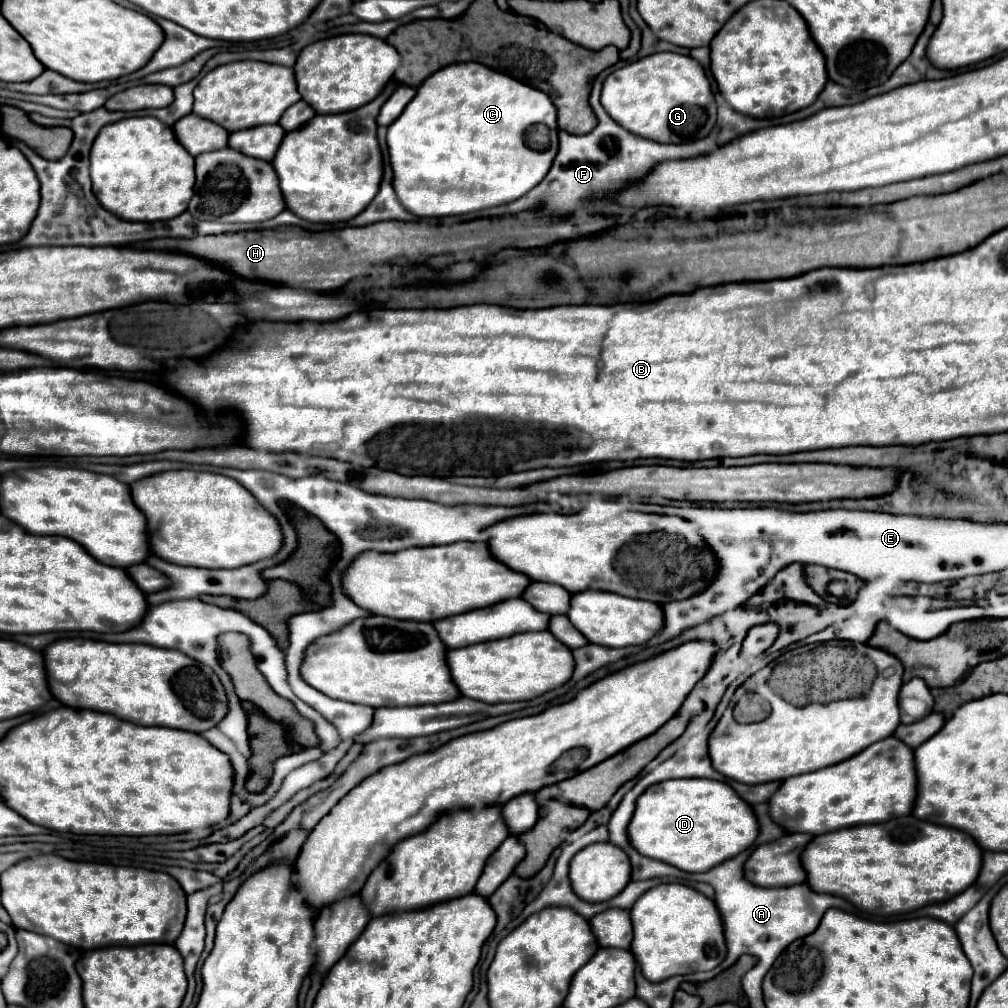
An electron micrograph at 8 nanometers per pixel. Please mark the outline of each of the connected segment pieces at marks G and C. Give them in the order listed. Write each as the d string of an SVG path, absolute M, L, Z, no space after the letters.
M654 53L612 71L604 81L600 99L616 123L658 143L704 139L716 125L716 103L710 83L700 63L680 53Z
M454 63L418 87L412 103L388 127L386 139L400 203L418 217L460 215L514 201L546 177L558 153L556 107L544 91L518 83L482 63Z

